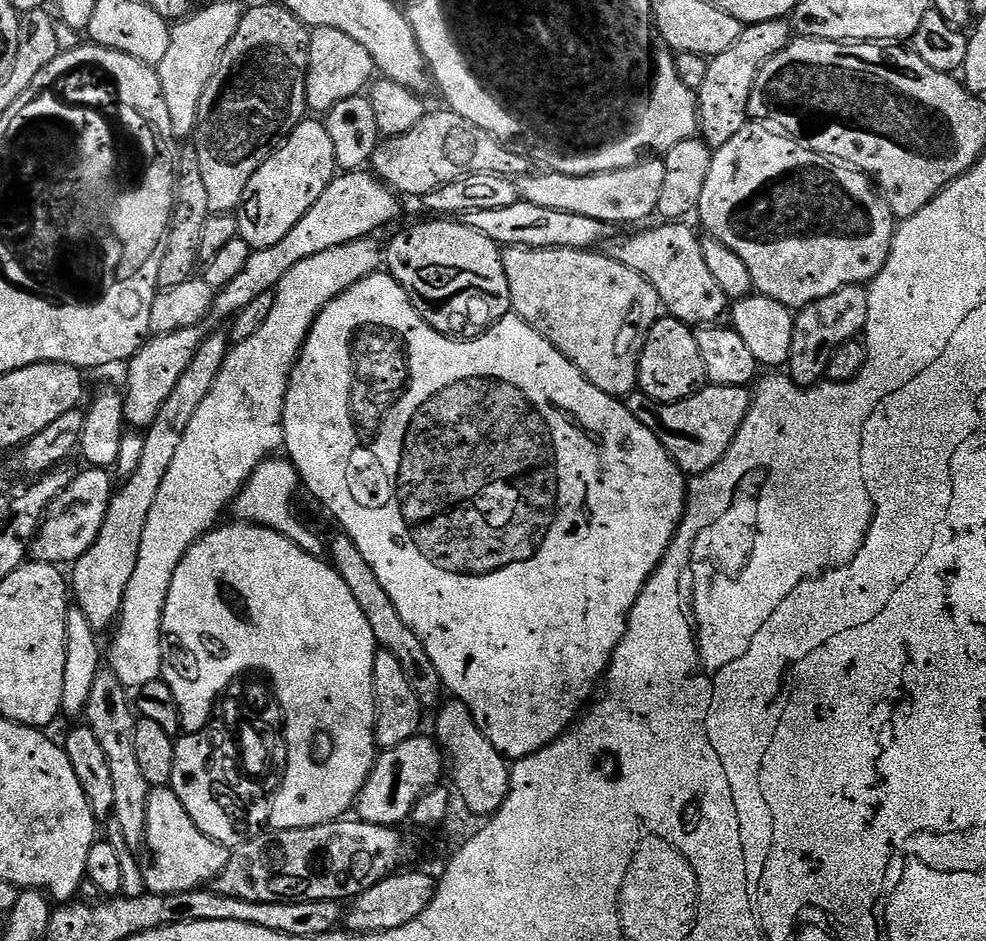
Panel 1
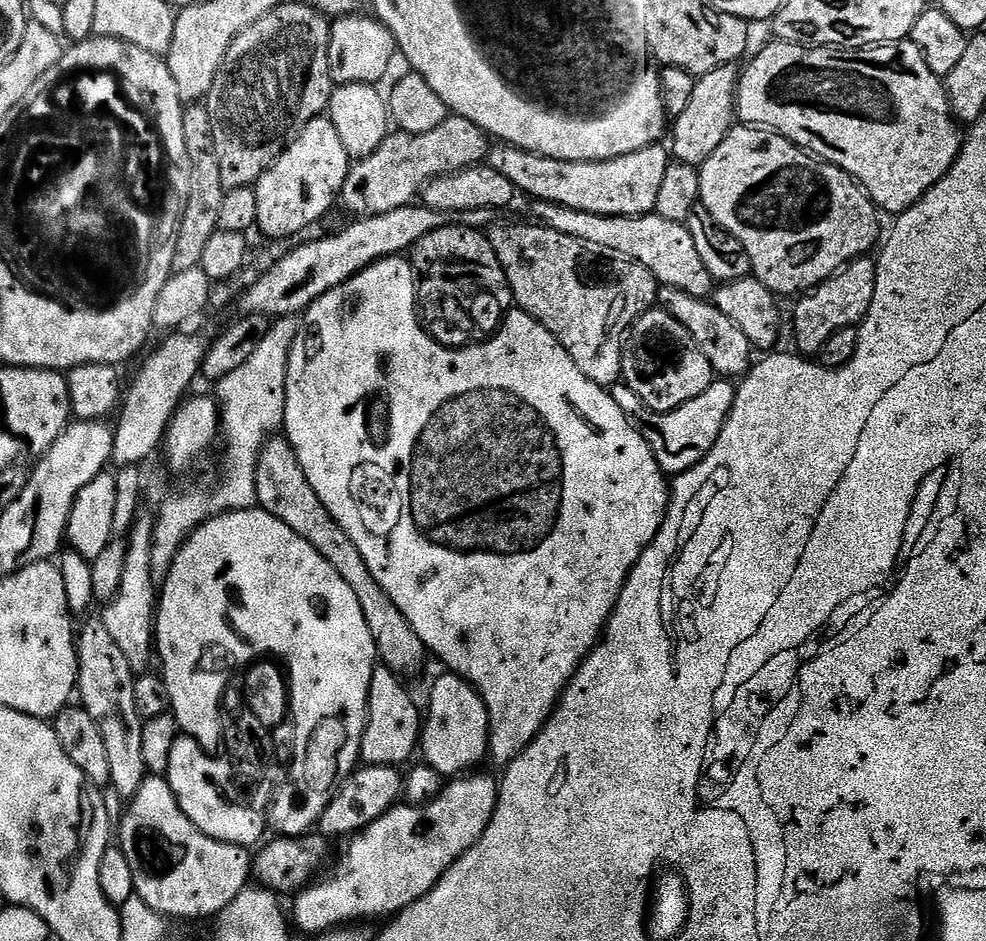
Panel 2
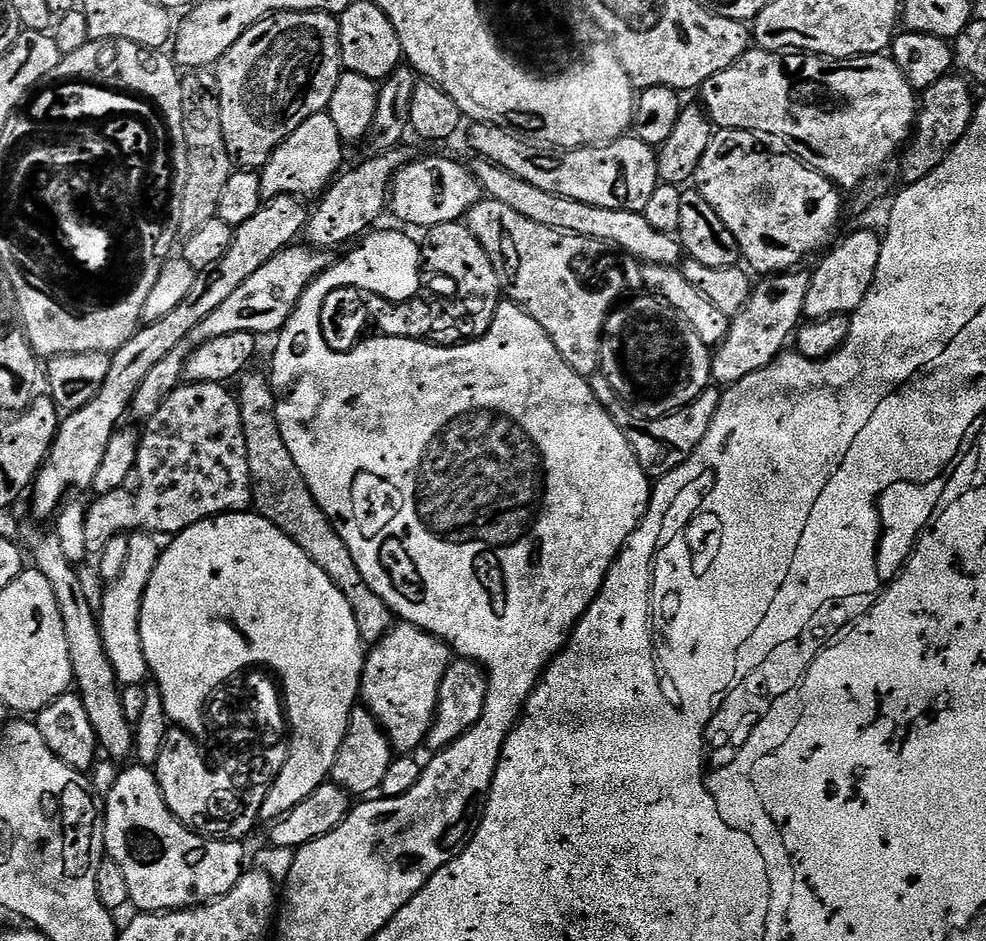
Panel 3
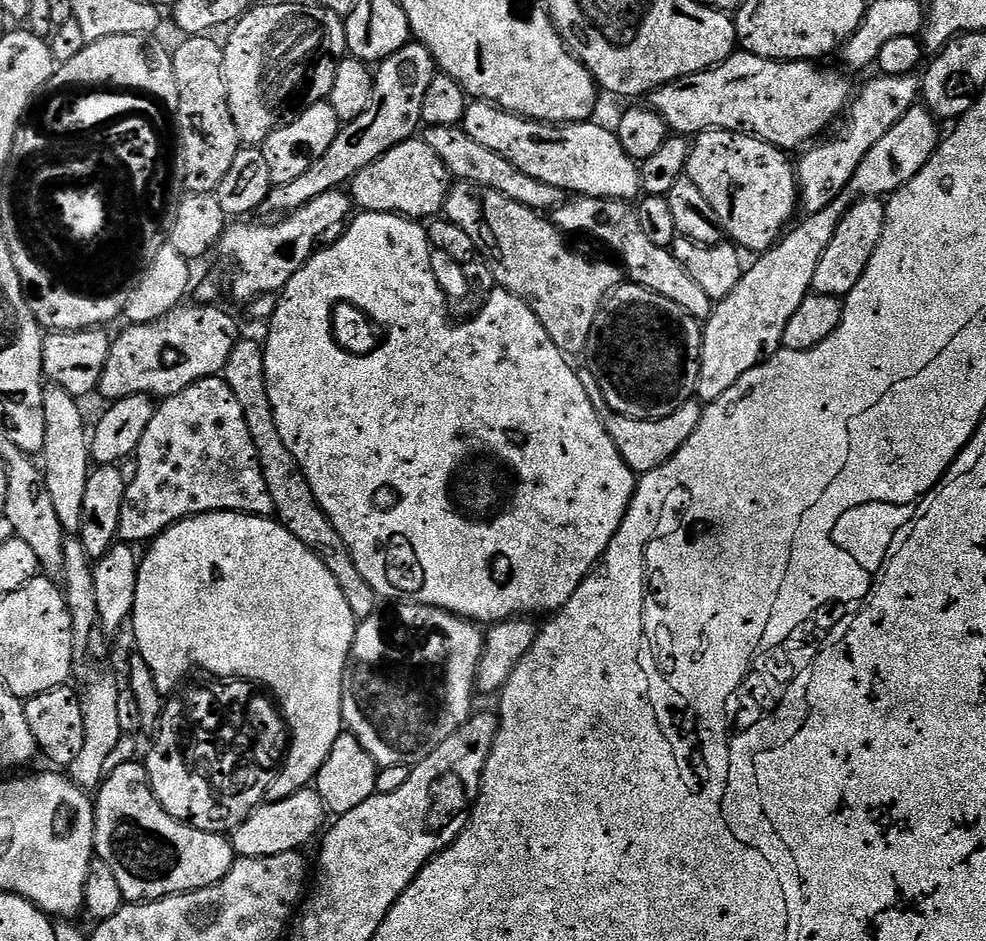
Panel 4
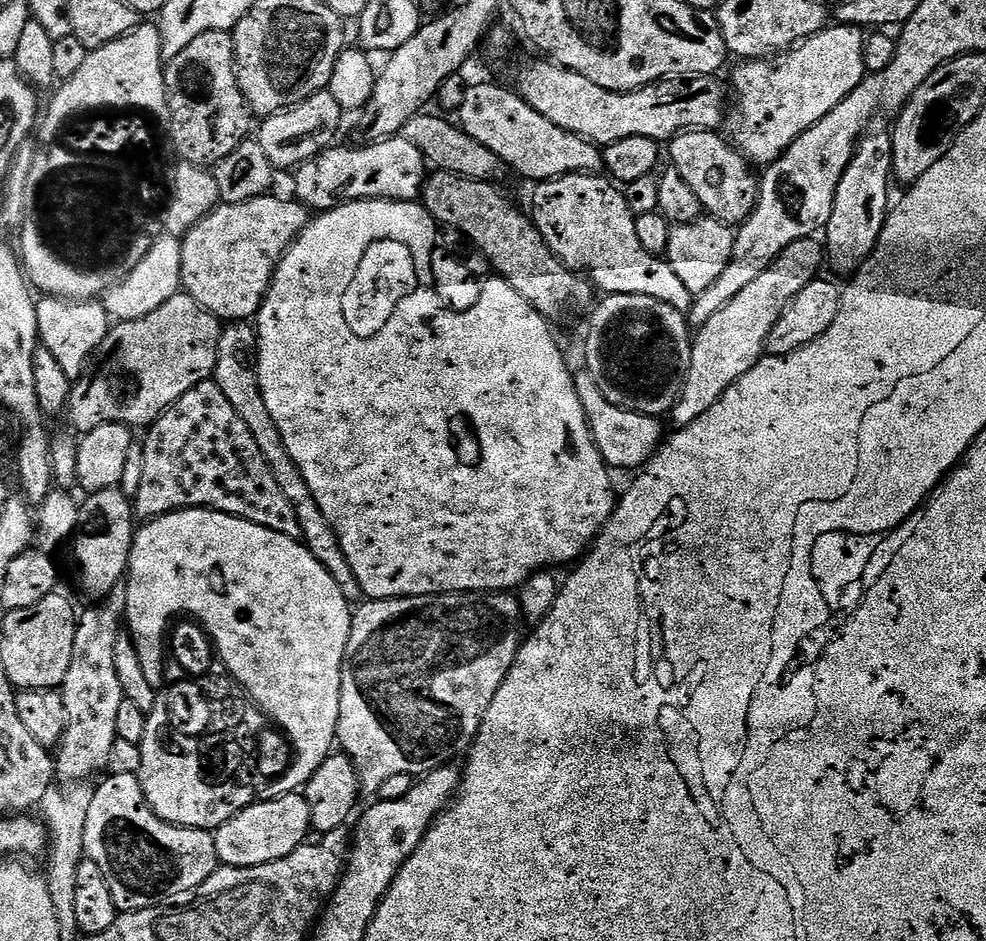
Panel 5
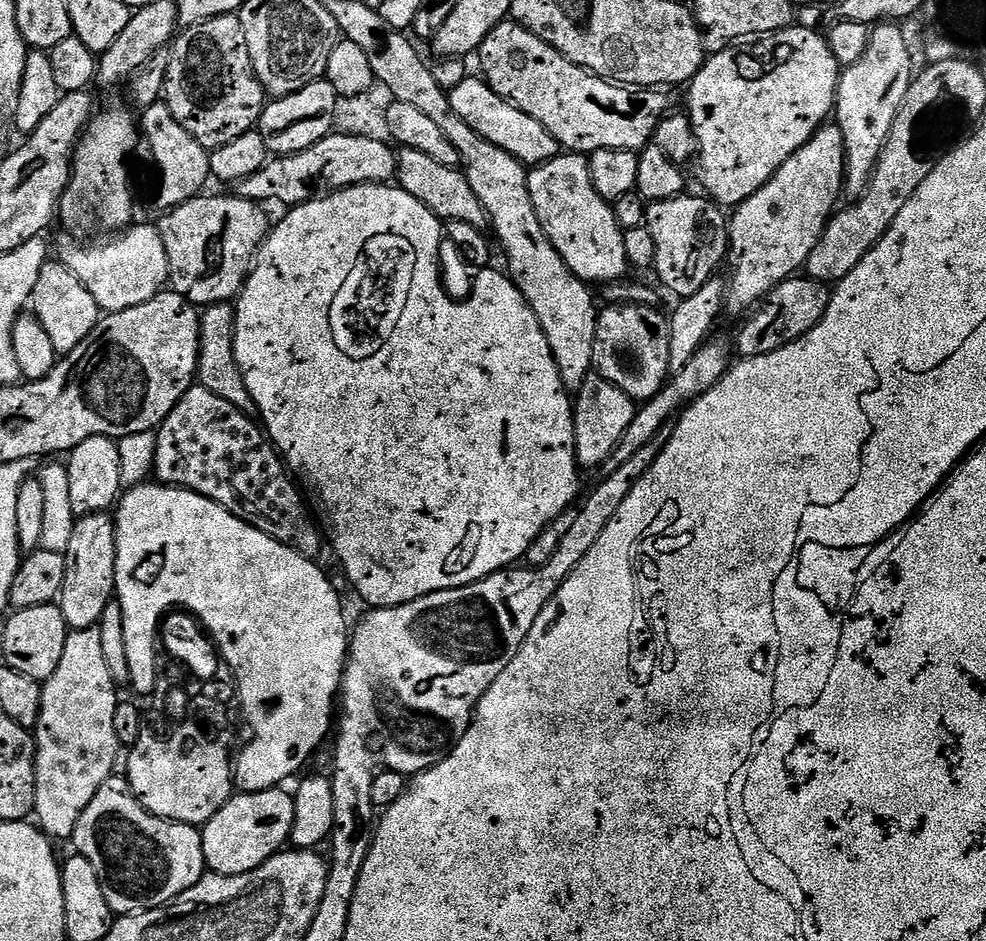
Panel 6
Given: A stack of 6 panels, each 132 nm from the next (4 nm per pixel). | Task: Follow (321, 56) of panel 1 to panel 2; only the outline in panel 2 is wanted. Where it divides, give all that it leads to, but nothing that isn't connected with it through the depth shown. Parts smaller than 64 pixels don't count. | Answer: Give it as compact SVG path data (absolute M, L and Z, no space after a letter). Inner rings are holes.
M360 14L341 16L331 21L328 30L328 73L333 85L341 84L374 84L379 85L380 79L388 72L392 59L397 59L398 49L396 39L390 34L390 30L379 20L371 15L360 17Z

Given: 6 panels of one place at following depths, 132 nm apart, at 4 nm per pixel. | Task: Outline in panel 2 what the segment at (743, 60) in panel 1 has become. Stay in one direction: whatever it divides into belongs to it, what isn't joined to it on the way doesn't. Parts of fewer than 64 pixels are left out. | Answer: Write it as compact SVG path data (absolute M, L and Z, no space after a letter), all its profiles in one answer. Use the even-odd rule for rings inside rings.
M727 64L697 79L694 95L690 97L690 106L686 106L682 114L674 117L670 128L670 152L679 163L699 166L707 162L710 154L718 150L718 146L722 146L726 134L730 134L738 120L736 85L740 82L740 73L741 69L736 64Z

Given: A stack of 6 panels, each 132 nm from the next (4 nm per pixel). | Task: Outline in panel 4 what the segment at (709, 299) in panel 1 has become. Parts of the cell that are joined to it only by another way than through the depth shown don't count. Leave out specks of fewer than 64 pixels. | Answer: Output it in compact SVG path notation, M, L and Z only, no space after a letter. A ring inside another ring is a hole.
M463 127L428 128L422 138L428 143L430 150L434 150L434 154L438 154L438 158L442 158L442 162L457 181L493 188L506 194L506 198L527 208L533 208L541 214L551 213L563 206L565 202L566 193L561 188L549 186L547 182L538 182L538 178L530 178L530 174L522 174L522 170L518 170L518 166L506 162L506 158L502 158L502 154L494 154L494 150L486 150L486 146L474 142L474 138L470 138L470 134L466 134Z

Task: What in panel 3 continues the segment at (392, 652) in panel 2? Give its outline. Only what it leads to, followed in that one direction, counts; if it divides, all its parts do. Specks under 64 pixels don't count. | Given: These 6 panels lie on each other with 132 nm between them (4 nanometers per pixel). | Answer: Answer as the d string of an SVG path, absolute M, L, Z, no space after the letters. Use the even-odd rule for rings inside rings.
M245 371L239 379L238 399L248 439L255 511L274 522L278 530L302 546L304 553L339 586L354 610L365 645L375 646L394 626L392 607L378 594L374 594L372 585L366 582L362 570L358 570L354 554L350 554L346 542L338 534L334 521L326 515L322 506L318 506L302 470L298 470L298 462L294 462L294 454L290 454L286 438L282 438L276 413L277 389L265 373L263 376L260 372L252 371Z

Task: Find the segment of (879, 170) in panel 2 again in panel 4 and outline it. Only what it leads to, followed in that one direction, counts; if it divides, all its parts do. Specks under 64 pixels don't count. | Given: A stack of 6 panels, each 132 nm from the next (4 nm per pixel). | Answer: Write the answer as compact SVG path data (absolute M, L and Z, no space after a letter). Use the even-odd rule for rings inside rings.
M737 50L716 68L708 68L705 72L675 80L672 84L663 84L651 93L650 107L667 121L673 133L685 138L695 138L709 130L743 132L781 150L803 149L825 135L823 132L839 118L840 111L844 112L849 107L854 96L851 82L842 73L816 67L820 66L806 60L767 60Z

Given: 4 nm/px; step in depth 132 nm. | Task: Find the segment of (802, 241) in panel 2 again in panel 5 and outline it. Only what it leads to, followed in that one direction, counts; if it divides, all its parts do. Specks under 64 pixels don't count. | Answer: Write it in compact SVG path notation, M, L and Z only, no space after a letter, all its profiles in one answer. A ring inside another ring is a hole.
M693 130L682 132L667 145L666 152L672 155L671 167L682 178L694 194L698 194L701 209L709 217L723 224L739 226L754 211L759 198L760 180L754 174L753 165L743 152L737 150L716 130Z

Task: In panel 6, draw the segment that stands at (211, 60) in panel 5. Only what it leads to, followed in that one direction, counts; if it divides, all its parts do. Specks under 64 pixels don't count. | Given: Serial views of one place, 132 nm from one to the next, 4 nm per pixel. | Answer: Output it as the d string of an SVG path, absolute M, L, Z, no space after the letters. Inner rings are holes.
M239 15L210 18L201 24L185 27L175 37L170 48L162 100L167 104L170 114L174 114L174 118L178 118L178 122L186 126L194 138L198 138L201 146L209 150L226 146L234 142L234 138L242 138L242 134L253 131L259 125L266 93L250 62L250 50L246 46L246 34L242 31Z

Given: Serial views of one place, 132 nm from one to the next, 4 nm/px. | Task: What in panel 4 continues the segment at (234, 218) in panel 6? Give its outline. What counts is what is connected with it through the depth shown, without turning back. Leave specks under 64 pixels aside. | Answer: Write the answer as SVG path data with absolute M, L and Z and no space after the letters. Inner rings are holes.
M337 190L314 198L297 212L287 213L277 219L280 220L277 224L236 222L225 228L218 248L236 263L236 277L232 280L233 298L251 302L260 296L279 293L290 282L290 278L298 274L300 267L316 255L322 244L320 239L328 235L331 237L345 227L346 221L353 215L352 208L354 201L351 195L347 191Z

